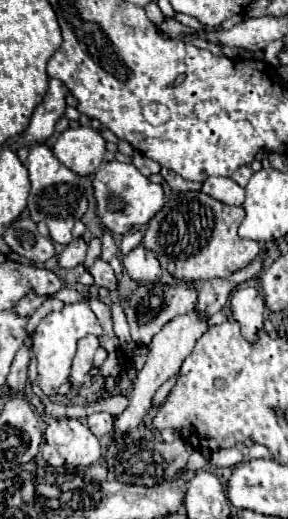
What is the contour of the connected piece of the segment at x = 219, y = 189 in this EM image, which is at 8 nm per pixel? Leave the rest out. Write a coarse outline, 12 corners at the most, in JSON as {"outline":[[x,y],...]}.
{"outline":[[208,177],[202,191],[226,205],[242,205],[244,189],[230,177]]}

